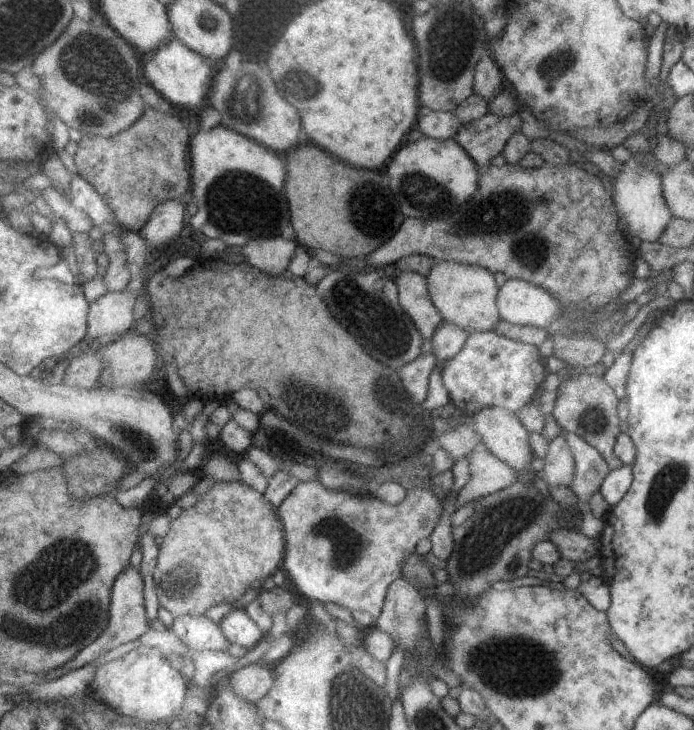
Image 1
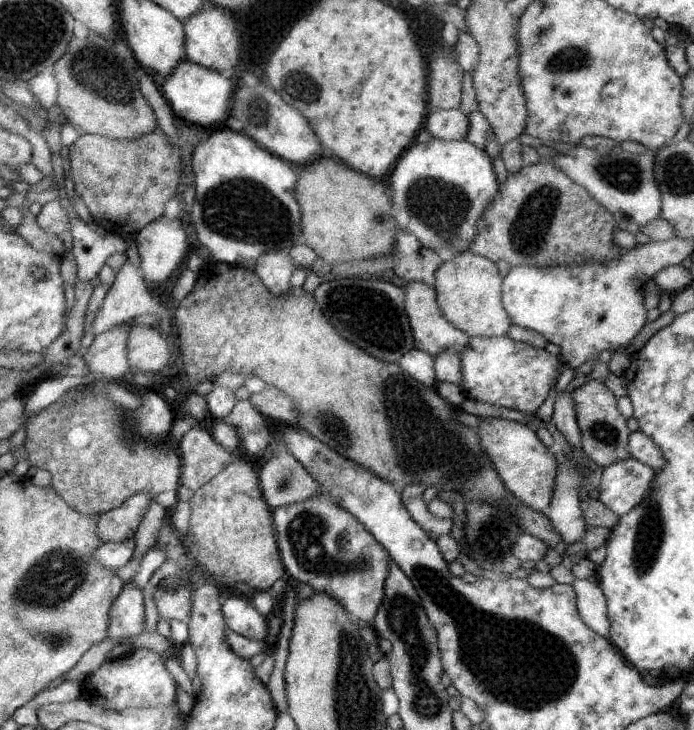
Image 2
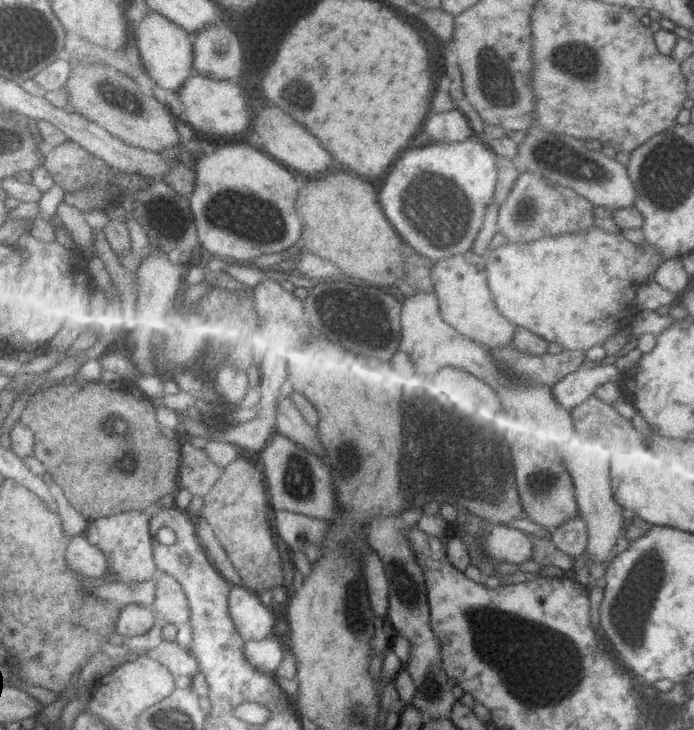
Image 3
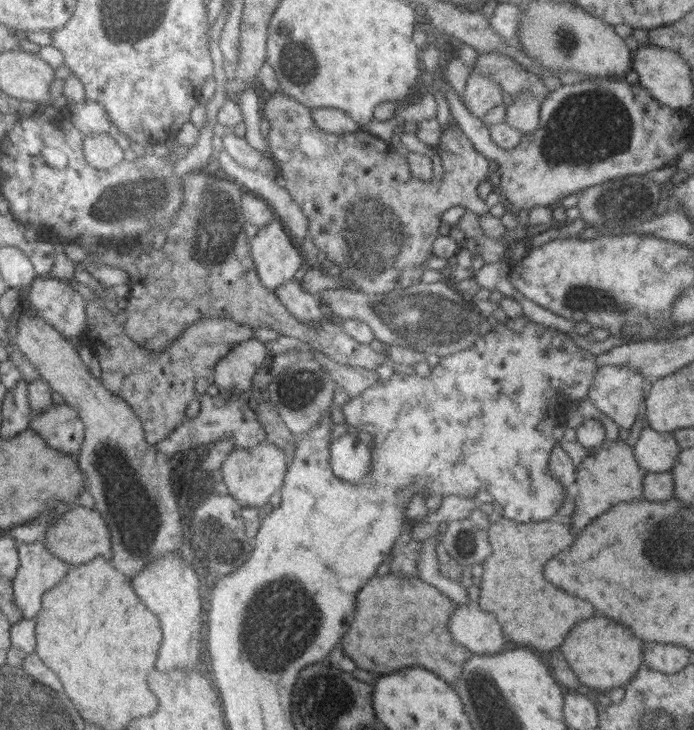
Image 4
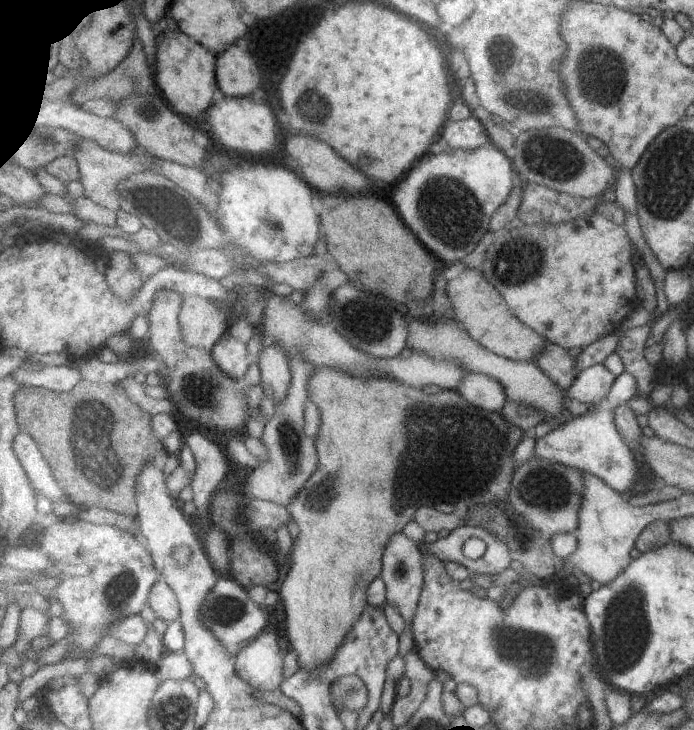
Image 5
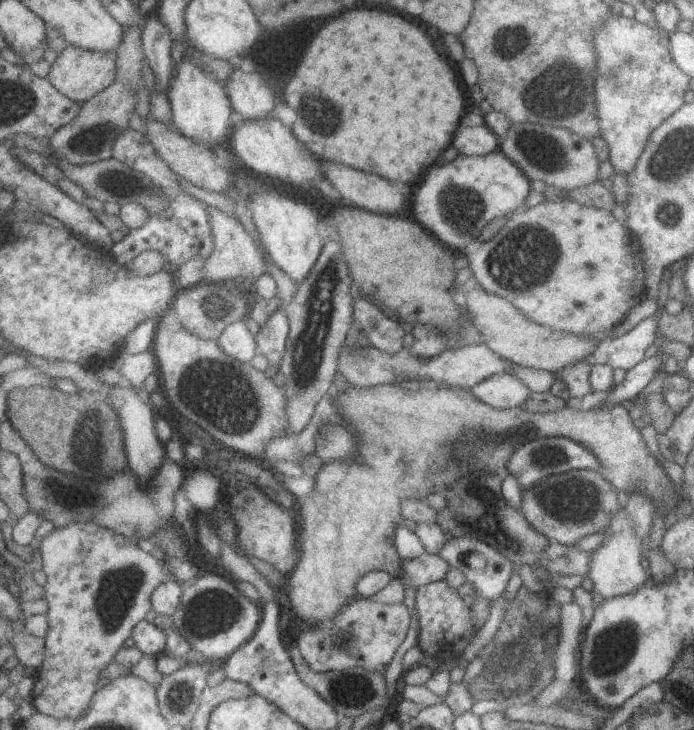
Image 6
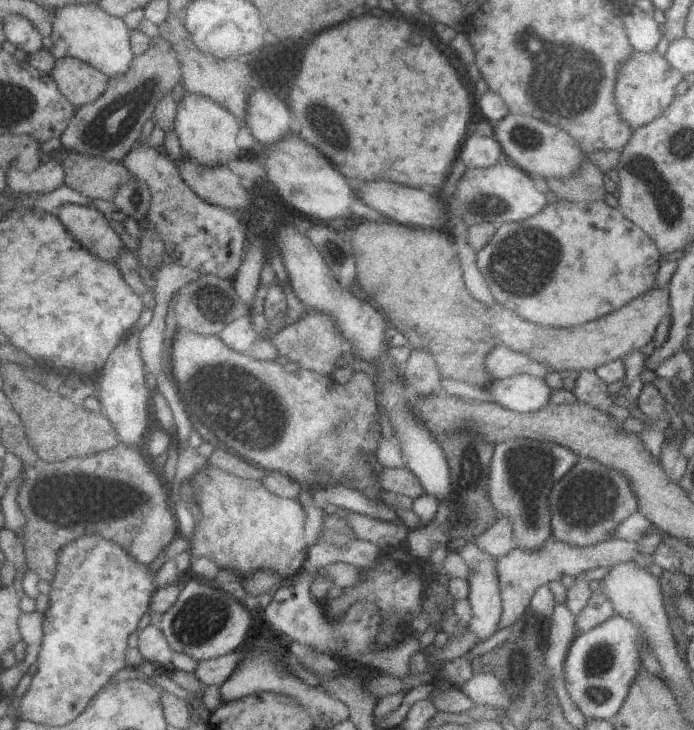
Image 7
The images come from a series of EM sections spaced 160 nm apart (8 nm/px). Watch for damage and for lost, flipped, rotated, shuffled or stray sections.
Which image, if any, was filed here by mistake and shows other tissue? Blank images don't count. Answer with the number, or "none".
4

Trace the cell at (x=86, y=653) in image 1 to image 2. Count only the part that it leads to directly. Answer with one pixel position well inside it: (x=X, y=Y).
(x=127, y=619)

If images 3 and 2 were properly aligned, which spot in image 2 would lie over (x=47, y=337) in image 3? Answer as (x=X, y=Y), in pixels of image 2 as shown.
(x=39, y=336)

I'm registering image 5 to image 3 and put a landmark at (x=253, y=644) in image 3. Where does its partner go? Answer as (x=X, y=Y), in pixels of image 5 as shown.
(x=245, y=642)

